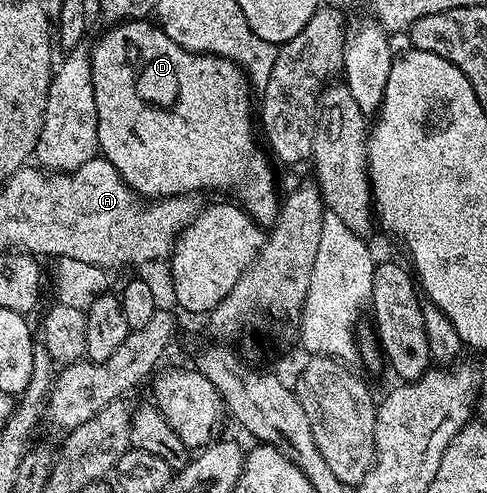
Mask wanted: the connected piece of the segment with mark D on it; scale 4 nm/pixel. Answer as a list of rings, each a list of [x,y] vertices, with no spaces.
[[[147,19],[116,22],[109,28],[112,29],[96,45],[91,45],[90,48],[92,81],[94,82],[94,106],[98,106],[99,155],[115,166],[118,174],[122,174],[124,181],[139,196],[150,200],[160,200],[163,196],[200,194],[203,188],[221,188],[222,191],[233,192],[237,196],[235,199],[238,201],[239,207],[248,213],[255,224],[271,226],[280,212],[282,200],[279,195],[276,197],[276,176],[272,173],[273,161],[263,147],[260,149],[256,145],[256,136],[252,133],[252,124],[254,128],[254,100],[252,104],[252,94],[254,92],[250,87],[248,77],[245,75],[245,70],[226,57],[209,55],[206,52],[191,52],[189,49],[183,48],[157,27],[155,23],[149,22]]]

